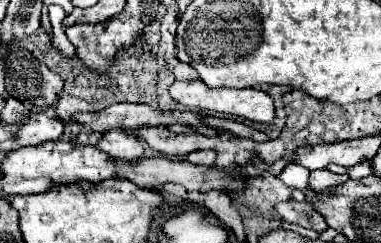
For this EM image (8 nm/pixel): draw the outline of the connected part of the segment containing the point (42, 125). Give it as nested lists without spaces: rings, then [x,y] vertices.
[[[34,112],[26,126],[16,132],[20,146],[38,146],[44,142],[58,142],[64,134],[64,122],[46,112]]]

